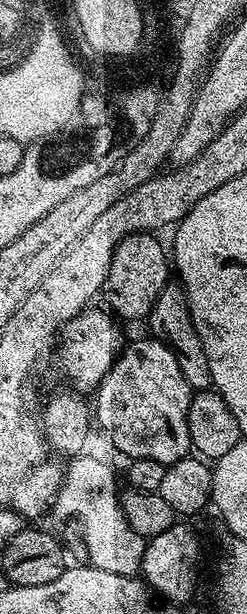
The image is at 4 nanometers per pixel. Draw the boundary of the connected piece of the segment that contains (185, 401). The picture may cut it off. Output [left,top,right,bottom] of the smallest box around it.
[94,337,193,464]

